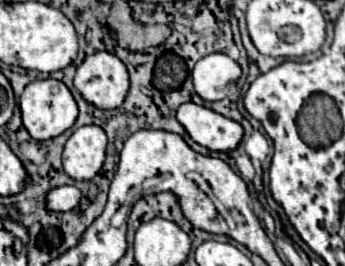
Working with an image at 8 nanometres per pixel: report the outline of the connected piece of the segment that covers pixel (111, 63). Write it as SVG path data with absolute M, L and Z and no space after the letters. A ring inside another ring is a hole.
M100 50L76 68L74 86L86 102L110 110L120 106L128 94L128 70L116 54Z

